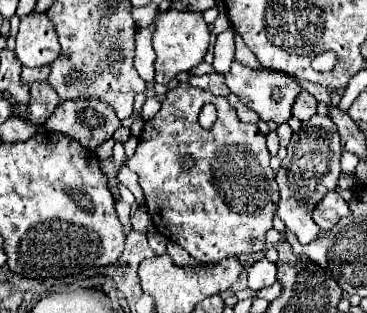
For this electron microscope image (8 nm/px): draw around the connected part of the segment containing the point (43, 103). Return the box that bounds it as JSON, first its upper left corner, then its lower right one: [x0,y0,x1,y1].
[28,81,60,125]

